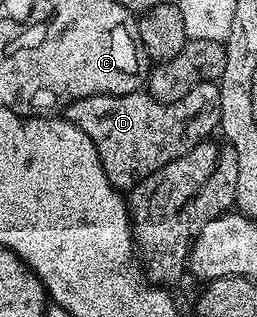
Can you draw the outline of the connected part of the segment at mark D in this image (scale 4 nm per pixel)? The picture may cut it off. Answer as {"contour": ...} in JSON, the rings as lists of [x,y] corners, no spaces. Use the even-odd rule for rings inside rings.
{"contour":[[[208,81],[189,89],[181,101],[172,103],[157,101],[140,89],[124,95],[72,99],[66,107],[67,122],[77,125],[93,141],[111,184],[116,189],[130,189],[169,165],[169,161],[185,157],[193,145],[210,140],[214,131],[216,134],[221,117],[221,93],[218,82]]]}

